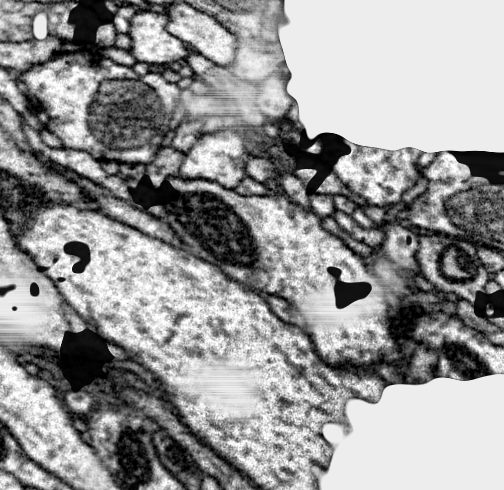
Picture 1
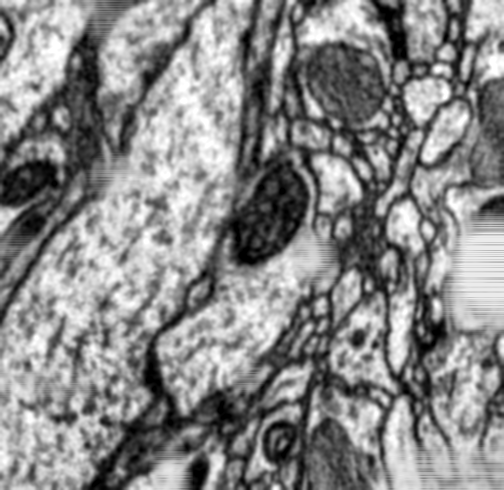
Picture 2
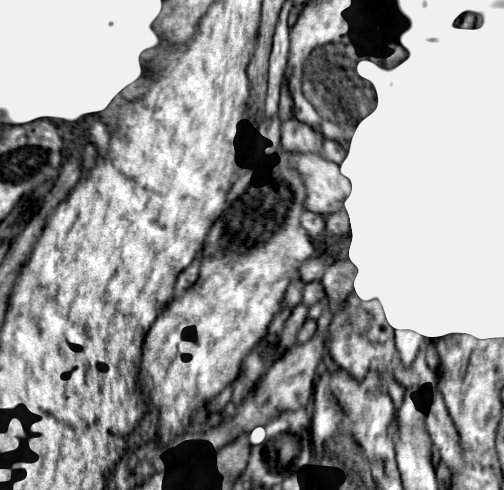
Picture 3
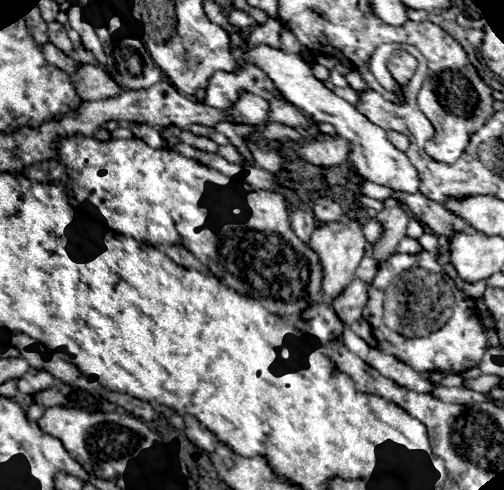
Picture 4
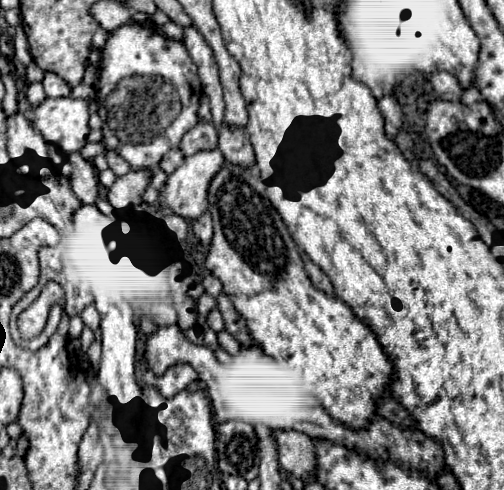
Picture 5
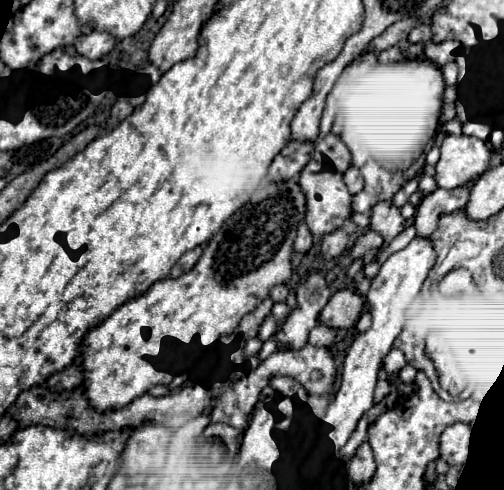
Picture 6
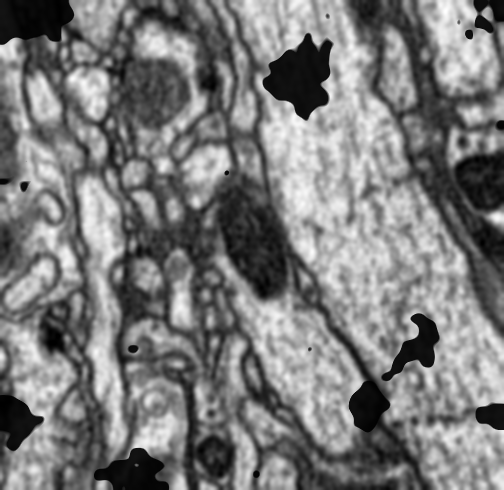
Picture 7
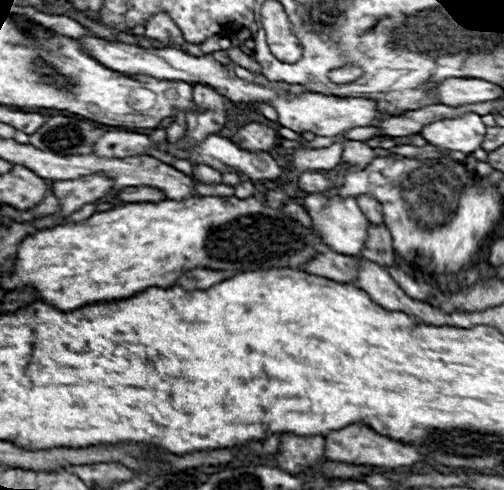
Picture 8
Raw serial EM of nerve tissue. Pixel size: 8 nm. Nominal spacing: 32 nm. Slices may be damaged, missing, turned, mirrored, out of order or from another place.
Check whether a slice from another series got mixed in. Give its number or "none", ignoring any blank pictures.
none

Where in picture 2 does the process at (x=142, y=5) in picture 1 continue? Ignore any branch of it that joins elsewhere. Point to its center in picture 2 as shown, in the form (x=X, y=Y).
(x=466, y=62)

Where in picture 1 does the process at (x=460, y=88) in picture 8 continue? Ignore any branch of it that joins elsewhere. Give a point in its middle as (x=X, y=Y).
(x=200, y=31)

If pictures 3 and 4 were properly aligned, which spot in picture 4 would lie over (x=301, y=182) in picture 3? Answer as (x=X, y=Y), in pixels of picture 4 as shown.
(x=324, y=265)

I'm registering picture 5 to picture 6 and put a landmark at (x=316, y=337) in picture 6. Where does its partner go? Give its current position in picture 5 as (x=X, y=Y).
(x=168, y=317)

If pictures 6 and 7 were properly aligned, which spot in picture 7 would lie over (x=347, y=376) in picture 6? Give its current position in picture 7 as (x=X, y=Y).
(x=115, y=333)

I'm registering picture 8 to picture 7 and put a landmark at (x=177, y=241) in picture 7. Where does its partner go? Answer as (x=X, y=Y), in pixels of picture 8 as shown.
(x=282, y=173)

